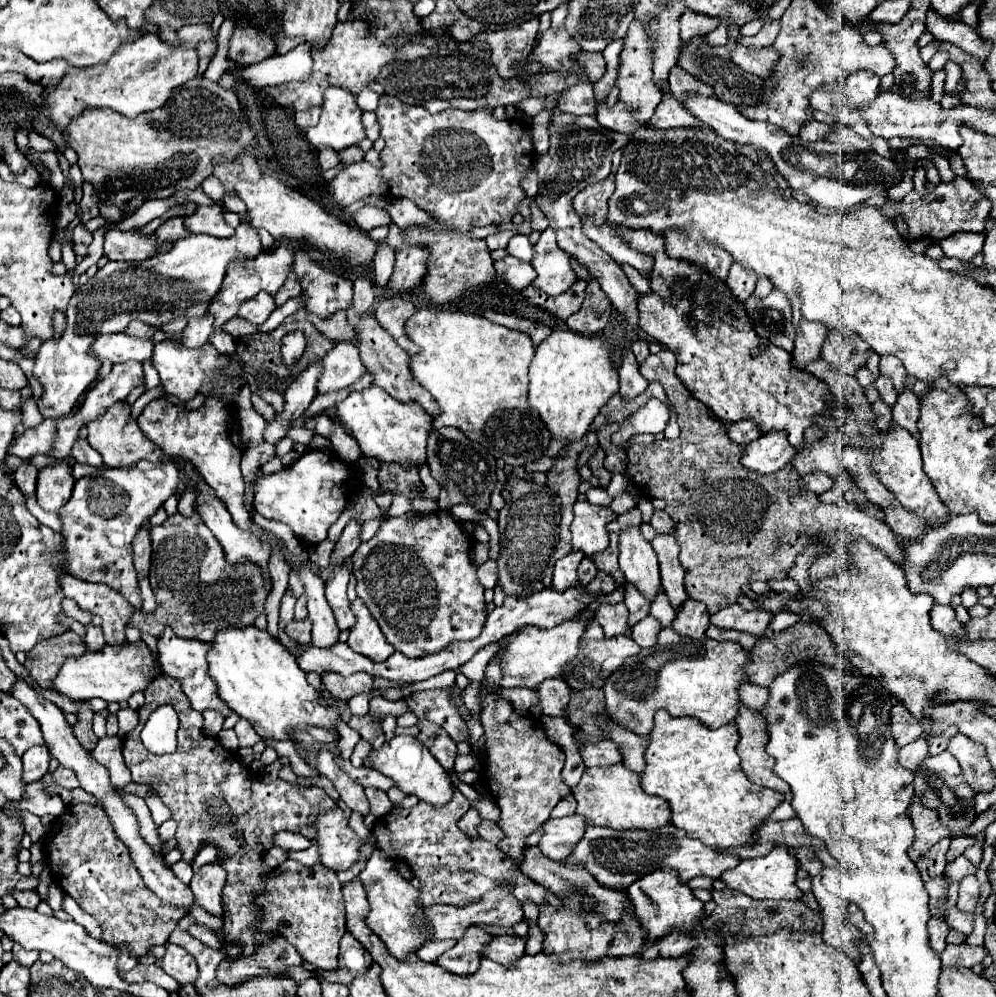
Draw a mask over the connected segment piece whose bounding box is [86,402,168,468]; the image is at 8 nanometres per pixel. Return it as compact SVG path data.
M116 402L110 410L106 410L104 416L88 422L88 442L90 446L100 452L100 456L104 458L104 464L108 468L116 468L116 466L128 466L130 462L138 462L138 460L152 460L152 462L168 462L168 456L162 454L162 450L158 450L140 430L138 424L130 420L130 406Z

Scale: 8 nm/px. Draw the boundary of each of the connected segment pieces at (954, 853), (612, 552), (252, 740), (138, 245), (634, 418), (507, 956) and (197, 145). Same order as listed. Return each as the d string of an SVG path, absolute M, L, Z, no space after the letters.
M957 837L952 840L952 844L950 844L950 854L946 854L948 856L948 862L950 860L954 860L954 858L958 858L968 846L972 846L976 842L975 837Z
M610 532L608 538L610 538L608 548L602 550L602 552L598 552L598 554L592 554L592 556L588 556L588 558L594 560L596 568L612 574L614 580L616 580L616 584L620 586L620 584L624 582L624 578L622 578L622 572L618 570L618 536L616 536L614 532Z
M242 718L236 722L234 732L236 732L238 740L240 740L240 748L252 748L260 740L258 734L254 734L254 728L250 726L250 722L244 722Z
M110 230L106 232L104 242L104 254L108 260L144 260L146 256L154 256L162 250L168 250L172 244L164 244L162 248L156 246L156 240L152 236L140 238L136 230L122 232L122 230Z
M650 398L650 402L640 406L634 414L630 414L620 424L620 430L612 434L612 444L620 446L620 444L628 442L634 434L642 434L642 432L648 432L648 434L664 432L668 416L670 416L668 408L660 400Z
M494 936L490 942L486 942L482 956L510 966L510 962L516 962L520 956L524 956L524 944L526 940L518 936Z
M194 78L178 86L178 90L170 94L164 106L136 118L126 118L108 108L88 108L70 120L64 130L64 138L66 146L76 150L82 176L96 188L98 198L106 204L118 206L122 212L124 204L138 196L144 196L146 200L168 198L178 190L198 188L202 180L212 174L214 154L230 154L230 158L234 158L238 150L246 150L256 144L256 132L248 126L236 94L206 78Z

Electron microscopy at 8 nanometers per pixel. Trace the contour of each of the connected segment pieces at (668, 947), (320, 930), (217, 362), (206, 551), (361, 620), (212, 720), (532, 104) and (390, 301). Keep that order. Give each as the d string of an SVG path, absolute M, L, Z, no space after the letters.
M668 934L656 938L654 946L660 950L662 958L678 958L694 948L694 938L686 938L686 934Z
M288 860L274 868L270 886L266 886L266 894L262 894L258 902L266 906L266 920L258 924L264 932L272 930L282 934L304 962L320 970L338 968L338 942L346 932L346 918L342 910L342 884L334 870L324 864L304 866L296 860Z
M164 340L164 342L160 342L160 344L154 346L152 362L154 362L154 368L160 374L160 380L162 380L164 390L168 394L176 396L178 400L186 402L186 400L190 400L190 398L196 396L196 392L204 384L204 376L208 372L214 372L214 370L224 370L228 366L230 358L228 356L222 356L210 342L206 342L204 346L192 350L192 348L186 348L186 346L178 346L176 342Z
M198 512L192 516L168 516L164 524L150 528L150 542L150 584L158 606L152 614L138 610L132 616L130 624L140 632L158 636L168 624L176 636L212 642L220 630L230 626L248 628L266 612L264 604L272 590L270 578L264 578L262 568L250 560L230 564L224 556L224 548L206 528Z
M356 598L350 604L354 616L356 616L356 624L350 628L350 638L348 638L348 646L358 652L364 654L372 660L386 660L394 648L388 644L388 640L384 638L378 622L370 616L368 608L364 606L364 602L360 598Z
M206 710L204 714L204 726L202 726L202 732L208 736L208 738L216 738L216 734L222 730L222 714L214 712L214 710Z
M526 98L516 104L526 116L536 116L540 110L554 110L554 102L546 102L546 98Z
M384 298L374 308L374 316L382 324L382 328L390 336L394 336L398 346L402 346L406 352L414 350L414 344L410 344L410 340L404 334L404 324L414 314L414 310L416 310L416 306L406 298Z

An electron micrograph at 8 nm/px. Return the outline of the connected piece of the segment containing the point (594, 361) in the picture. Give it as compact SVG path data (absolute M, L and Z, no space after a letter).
M554 330L536 348L530 364L528 404L538 412L552 440L566 440L568 444L582 440L614 390L618 390L618 374L612 364L612 346L608 340L586 338L572 330Z

